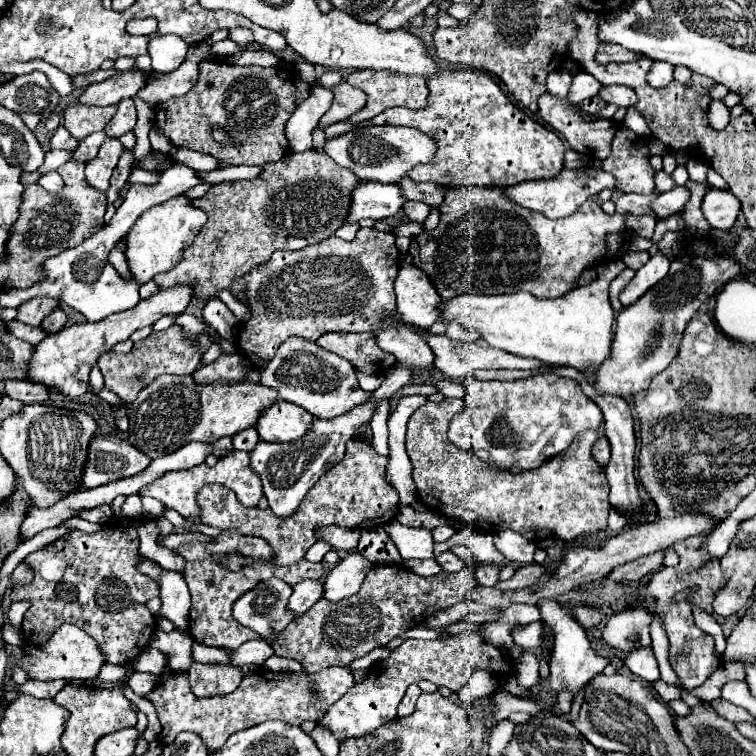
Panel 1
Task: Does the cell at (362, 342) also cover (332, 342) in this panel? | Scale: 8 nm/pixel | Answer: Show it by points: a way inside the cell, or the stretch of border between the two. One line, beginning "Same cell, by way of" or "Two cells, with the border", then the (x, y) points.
Same cell, by way of (347, 347)

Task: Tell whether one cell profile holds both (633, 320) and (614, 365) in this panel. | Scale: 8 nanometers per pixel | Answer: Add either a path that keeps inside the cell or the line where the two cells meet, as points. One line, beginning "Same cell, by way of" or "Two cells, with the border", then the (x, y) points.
Same cell, by way of (631, 343)

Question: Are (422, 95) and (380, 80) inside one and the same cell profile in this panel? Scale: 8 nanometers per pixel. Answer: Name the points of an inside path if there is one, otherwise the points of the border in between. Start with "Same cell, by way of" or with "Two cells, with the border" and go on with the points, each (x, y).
Same cell, by way of (405, 89)

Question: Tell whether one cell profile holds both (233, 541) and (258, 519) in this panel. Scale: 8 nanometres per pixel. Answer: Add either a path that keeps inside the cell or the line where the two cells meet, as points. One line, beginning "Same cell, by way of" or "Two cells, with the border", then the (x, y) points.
Two cells, with the border (223, 530), (238, 530), (242, 535), (264, 539), (273, 549), (270, 563), (277, 566), (288, 566)

